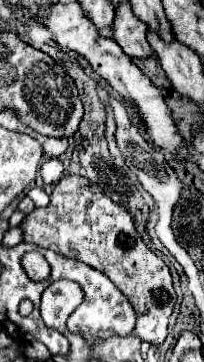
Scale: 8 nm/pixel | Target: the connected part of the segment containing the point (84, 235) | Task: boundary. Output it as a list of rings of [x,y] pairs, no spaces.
[[[65,176],[61,178],[51,192],[51,202],[45,208],[35,208],[31,214],[27,214],[21,222],[21,230],[23,230],[23,242],[31,242],[37,244],[41,248],[59,252],[61,256],[79,260],[83,264],[89,264],[95,270],[101,270],[105,276],[109,276],[109,280],[129,298],[135,314],[137,314],[137,326],[135,326],[135,334],[141,340],[147,340],[151,344],[161,344],[167,336],[167,318],[173,312],[175,306],[175,290],[171,284],[171,274],[167,264],[155,256],[141,240],[139,232],[135,230],[133,218],[131,214],[115,204],[109,196],[105,196],[97,184],[89,182],[83,176]]]

